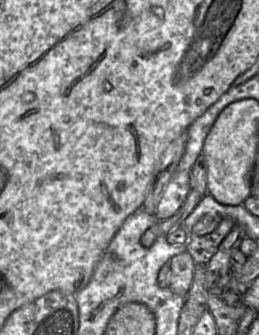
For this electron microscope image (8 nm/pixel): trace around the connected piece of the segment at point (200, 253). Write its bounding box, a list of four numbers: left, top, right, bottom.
[186,218,235,265]

